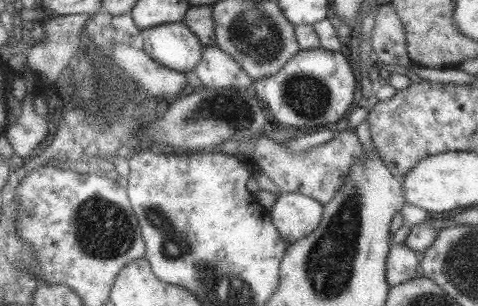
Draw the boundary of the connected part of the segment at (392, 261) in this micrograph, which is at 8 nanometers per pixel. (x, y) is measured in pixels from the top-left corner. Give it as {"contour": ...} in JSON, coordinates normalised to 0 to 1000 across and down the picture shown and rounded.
{"contour":[[[818,794],[805,856],[810,928],[818,938],[870,908],[879,843],[881,830],[868,830],[868,824],[856,817],[847,794]]]}

